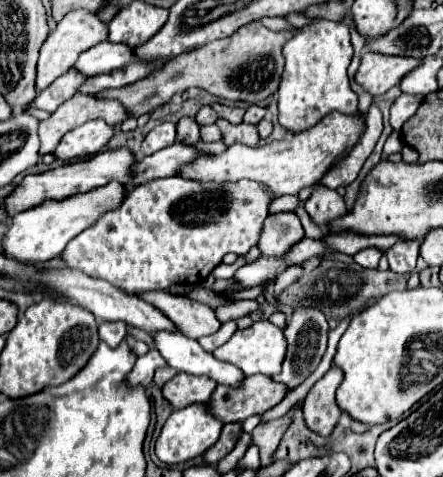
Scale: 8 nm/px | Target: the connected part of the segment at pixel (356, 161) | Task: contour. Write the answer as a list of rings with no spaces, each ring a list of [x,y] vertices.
[[[376,105],[370,107],[366,119],[364,119],[364,131],[358,139],[358,143],[354,145],[354,149],[350,151],[348,159],[342,161],[342,165],[338,165],[338,169],[334,171],[328,171],[319,181],[320,184],[330,188],[336,189],[340,185],[348,187],[360,173],[364,161],[370,157],[380,133],[382,133],[382,113]]]

